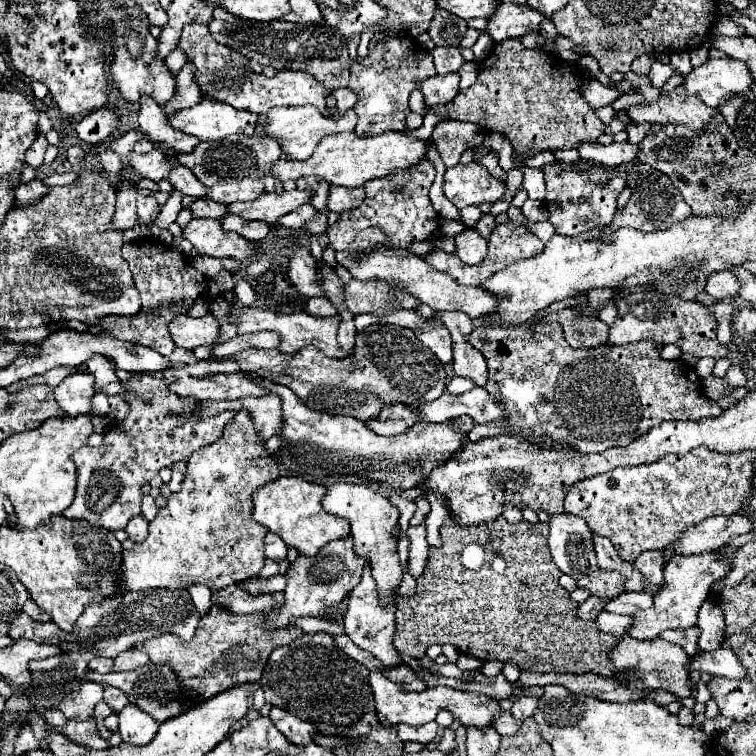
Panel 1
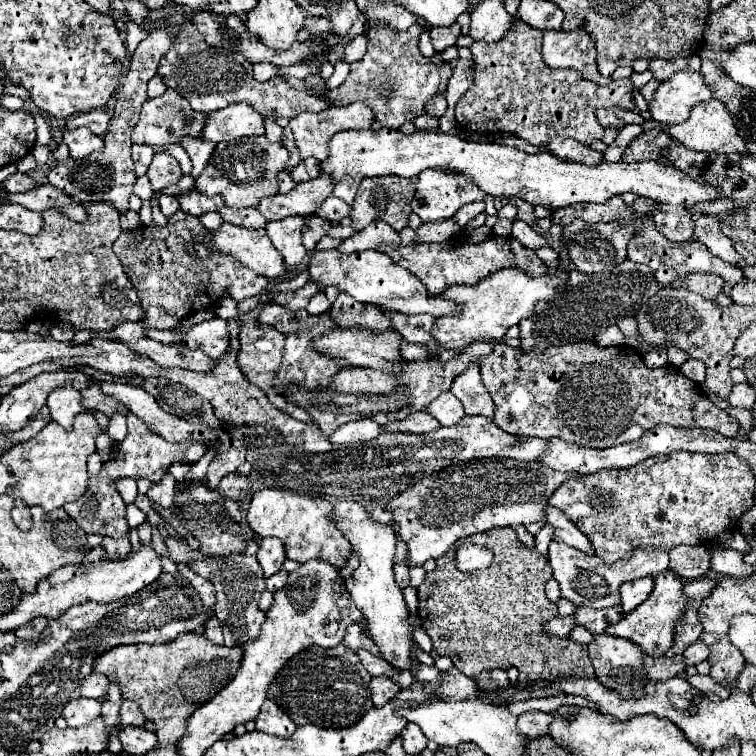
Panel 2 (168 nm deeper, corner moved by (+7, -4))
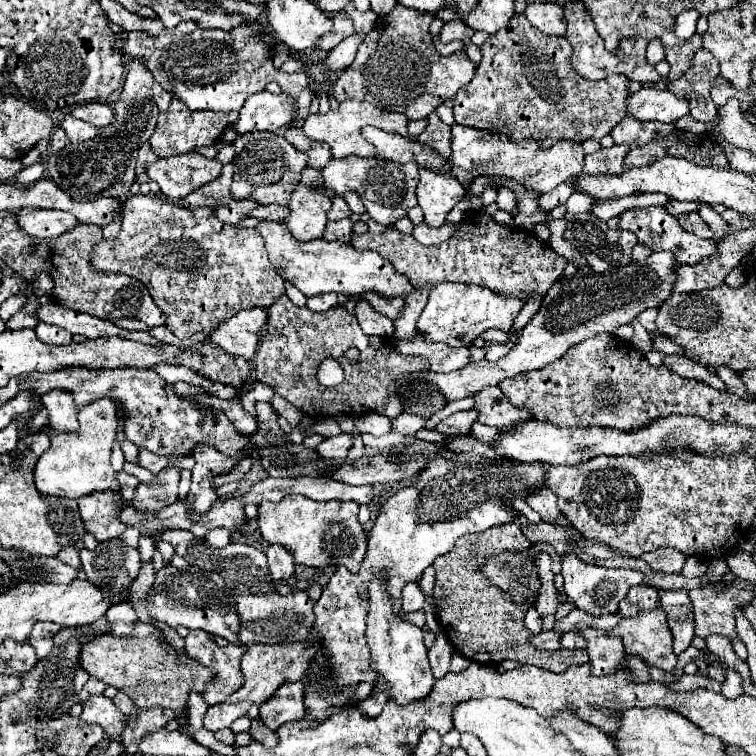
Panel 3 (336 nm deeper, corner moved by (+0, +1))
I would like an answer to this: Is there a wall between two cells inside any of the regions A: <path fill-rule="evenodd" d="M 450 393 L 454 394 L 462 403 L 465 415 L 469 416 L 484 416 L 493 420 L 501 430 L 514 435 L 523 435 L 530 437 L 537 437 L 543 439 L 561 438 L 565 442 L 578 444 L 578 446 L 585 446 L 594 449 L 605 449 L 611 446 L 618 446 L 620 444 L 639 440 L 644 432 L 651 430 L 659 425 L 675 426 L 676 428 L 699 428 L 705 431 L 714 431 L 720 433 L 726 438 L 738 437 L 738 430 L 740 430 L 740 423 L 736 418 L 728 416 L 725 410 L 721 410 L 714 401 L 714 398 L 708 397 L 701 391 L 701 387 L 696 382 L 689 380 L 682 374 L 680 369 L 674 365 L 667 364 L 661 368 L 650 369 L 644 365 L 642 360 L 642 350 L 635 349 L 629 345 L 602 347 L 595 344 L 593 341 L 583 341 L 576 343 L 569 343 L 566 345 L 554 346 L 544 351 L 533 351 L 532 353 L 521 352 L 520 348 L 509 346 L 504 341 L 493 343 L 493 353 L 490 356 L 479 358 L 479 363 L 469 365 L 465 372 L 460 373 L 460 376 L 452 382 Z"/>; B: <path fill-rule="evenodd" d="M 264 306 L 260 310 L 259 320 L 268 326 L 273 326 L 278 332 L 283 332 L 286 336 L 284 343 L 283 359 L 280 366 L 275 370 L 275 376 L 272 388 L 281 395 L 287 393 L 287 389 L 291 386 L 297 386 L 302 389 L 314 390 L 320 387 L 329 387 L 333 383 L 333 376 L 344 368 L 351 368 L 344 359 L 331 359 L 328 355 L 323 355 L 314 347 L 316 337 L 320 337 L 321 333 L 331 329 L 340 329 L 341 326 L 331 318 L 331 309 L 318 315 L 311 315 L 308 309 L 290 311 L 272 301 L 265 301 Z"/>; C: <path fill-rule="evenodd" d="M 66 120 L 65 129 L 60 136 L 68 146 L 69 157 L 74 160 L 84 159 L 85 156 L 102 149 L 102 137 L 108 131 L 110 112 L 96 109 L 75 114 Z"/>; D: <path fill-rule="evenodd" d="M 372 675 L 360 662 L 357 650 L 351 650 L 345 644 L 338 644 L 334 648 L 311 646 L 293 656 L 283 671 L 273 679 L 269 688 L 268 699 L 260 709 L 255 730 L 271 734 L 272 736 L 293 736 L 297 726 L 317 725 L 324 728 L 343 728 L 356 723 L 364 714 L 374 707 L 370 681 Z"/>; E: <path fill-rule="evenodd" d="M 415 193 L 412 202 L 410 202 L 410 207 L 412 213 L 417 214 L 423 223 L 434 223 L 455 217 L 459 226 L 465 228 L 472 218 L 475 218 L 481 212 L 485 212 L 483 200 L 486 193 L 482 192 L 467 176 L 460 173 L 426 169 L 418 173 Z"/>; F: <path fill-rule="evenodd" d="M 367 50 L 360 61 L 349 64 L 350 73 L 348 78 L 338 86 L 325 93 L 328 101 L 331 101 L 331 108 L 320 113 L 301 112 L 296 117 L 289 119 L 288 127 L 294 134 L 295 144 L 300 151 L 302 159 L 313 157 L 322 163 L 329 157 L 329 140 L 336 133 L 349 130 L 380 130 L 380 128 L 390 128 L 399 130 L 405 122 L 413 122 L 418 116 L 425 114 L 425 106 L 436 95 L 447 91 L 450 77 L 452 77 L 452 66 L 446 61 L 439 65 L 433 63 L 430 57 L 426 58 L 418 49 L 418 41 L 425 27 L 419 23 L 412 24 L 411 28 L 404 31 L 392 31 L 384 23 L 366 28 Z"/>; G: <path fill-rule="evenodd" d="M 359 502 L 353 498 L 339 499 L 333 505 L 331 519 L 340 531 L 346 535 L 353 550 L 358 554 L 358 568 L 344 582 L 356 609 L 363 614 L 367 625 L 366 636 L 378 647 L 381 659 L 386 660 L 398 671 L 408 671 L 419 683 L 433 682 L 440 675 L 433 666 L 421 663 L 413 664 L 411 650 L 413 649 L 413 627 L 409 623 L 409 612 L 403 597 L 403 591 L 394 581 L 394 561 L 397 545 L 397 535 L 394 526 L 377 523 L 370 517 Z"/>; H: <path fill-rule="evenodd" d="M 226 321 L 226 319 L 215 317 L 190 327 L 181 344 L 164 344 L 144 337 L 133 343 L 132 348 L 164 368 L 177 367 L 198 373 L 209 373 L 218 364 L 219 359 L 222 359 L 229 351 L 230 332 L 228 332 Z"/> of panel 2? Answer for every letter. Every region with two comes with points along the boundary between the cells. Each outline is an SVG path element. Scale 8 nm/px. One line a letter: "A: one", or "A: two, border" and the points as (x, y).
A: two, border (478, 364), (481, 382), (493, 402), (493, 419)
B: one
C: two, border (65, 129), (85, 126), (101, 137)
D: two, border (268, 699), (273, 699), (297, 725)
E: two, border (482, 201), (466, 203), (455, 216)
F: two, border (332, 106), (340, 106), (353, 101), (363, 102), (374, 114), (373, 128)
G: one
H: two, border (183, 342), (191, 349), (199, 348), (210, 358), (218, 360)

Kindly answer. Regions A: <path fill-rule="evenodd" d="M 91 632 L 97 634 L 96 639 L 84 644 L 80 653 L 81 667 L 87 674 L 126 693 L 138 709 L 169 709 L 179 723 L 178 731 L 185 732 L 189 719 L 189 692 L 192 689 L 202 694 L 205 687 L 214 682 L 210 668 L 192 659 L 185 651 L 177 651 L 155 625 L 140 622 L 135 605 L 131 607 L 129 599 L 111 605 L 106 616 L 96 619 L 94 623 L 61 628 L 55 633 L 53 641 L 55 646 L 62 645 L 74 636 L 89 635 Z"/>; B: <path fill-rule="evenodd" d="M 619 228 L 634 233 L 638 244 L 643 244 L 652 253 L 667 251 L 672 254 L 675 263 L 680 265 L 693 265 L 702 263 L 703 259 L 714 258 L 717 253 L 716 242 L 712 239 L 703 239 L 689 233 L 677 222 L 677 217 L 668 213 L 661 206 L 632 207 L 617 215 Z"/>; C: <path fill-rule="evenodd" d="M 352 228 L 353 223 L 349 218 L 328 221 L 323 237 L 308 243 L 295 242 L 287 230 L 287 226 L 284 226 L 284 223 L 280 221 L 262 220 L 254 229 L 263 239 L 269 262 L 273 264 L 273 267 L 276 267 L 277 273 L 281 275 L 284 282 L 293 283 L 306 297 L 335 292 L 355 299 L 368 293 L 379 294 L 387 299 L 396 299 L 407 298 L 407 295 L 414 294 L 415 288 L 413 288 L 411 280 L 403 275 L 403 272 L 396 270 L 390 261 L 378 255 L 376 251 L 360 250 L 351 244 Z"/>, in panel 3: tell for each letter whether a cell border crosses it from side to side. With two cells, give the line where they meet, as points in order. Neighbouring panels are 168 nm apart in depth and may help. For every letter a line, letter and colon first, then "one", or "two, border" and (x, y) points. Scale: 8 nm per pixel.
A: two, border (106, 616), (105, 632), (118, 636), (128, 636), (139, 622)
B: one
C: two, border (321, 238), (324, 240), (336, 239), (350, 242)

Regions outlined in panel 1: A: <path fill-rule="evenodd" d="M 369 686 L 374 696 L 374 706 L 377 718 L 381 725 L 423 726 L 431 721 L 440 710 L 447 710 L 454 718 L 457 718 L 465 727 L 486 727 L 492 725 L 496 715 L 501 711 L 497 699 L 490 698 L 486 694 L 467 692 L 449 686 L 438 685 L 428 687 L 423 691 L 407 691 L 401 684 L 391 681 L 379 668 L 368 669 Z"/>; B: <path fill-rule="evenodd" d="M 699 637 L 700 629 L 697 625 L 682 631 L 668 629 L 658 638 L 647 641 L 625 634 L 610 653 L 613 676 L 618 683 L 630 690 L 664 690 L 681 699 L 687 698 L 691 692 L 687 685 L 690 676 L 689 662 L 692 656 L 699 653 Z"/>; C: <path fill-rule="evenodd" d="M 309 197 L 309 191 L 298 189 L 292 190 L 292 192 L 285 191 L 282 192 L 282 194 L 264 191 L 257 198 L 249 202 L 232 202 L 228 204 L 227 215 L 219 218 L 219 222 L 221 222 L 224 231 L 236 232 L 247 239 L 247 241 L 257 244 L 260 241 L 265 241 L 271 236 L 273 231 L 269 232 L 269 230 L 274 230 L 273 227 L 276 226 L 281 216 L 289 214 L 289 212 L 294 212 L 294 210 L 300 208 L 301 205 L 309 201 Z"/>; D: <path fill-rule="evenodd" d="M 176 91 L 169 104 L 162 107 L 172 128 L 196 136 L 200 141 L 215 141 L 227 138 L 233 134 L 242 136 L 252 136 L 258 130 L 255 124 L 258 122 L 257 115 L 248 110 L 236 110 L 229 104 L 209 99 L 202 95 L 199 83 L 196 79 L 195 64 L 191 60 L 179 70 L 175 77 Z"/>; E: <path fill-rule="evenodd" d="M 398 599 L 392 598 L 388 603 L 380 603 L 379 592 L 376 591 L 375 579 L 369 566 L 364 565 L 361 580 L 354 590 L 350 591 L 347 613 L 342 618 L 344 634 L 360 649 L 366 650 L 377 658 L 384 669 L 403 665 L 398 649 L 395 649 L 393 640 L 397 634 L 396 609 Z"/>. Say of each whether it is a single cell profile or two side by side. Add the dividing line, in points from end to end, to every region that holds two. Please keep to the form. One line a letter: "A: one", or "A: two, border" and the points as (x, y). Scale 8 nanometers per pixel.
A: one
B: two, border (658, 638), (660, 637), (678, 645), (690, 657)
C: two, border (227, 213), (233, 213), (247, 219), (262, 220), (273, 226)
D: two, border (202, 95), (197, 103), (174, 110), (166, 115)
E: one

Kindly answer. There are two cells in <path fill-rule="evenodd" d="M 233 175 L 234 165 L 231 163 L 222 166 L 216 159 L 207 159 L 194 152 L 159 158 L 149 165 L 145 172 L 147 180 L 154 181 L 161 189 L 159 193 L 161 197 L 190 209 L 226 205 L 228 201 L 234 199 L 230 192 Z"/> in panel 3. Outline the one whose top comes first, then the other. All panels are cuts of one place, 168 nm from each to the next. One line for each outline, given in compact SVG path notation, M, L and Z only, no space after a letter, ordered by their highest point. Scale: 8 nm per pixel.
M190 152L155 160L147 167L145 176L157 183L161 197L176 201L195 188L210 183L221 171L222 165L216 159Z
M227 163L227 165L222 166L221 174L217 178L211 180L210 183L205 183L203 186L195 188L194 191L175 202L182 207L190 209L226 205L228 201L234 199L230 192L233 175L234 165Z

